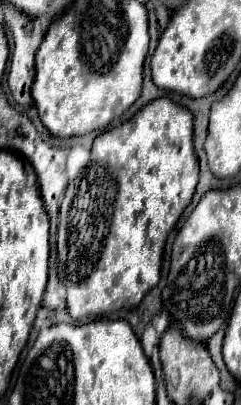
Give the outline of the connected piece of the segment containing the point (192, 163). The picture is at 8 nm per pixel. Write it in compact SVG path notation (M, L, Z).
M158 98L150 104L146 104L136 116L132 116L128 122L104 132L102 136L98 136L94 140L92 152L90 152L90 164L84 168L84 172L72 180L66 188L66 196L60 204L60 224L58 224L58 278L60 282L66 286L68 292L68 310L70 316L74 320L80 318L104 318L110 312L116 312L120 308L132 306L136 308L140 304L140 300L158 284L160 280L160 266L162 266L162 250L168 238L168 232L174 228L174 224L178 222L182 210L188 206L188 202L192 200L192 194L196 190L198 184L198 158L194 152L194 144L192 144L192 114L174 104L170 98Z

